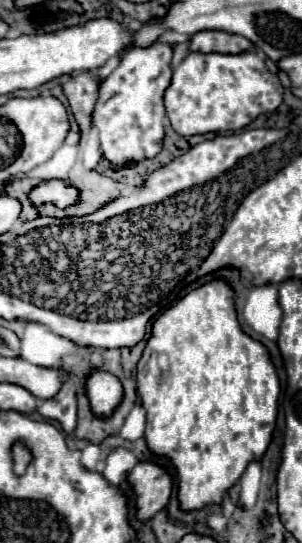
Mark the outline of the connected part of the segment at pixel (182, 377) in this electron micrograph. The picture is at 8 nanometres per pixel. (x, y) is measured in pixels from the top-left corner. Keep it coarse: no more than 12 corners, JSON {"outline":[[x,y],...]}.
{"outline":[[232,286],[190,290],[138,362],[180,506],[222,504],[280,384]]}

